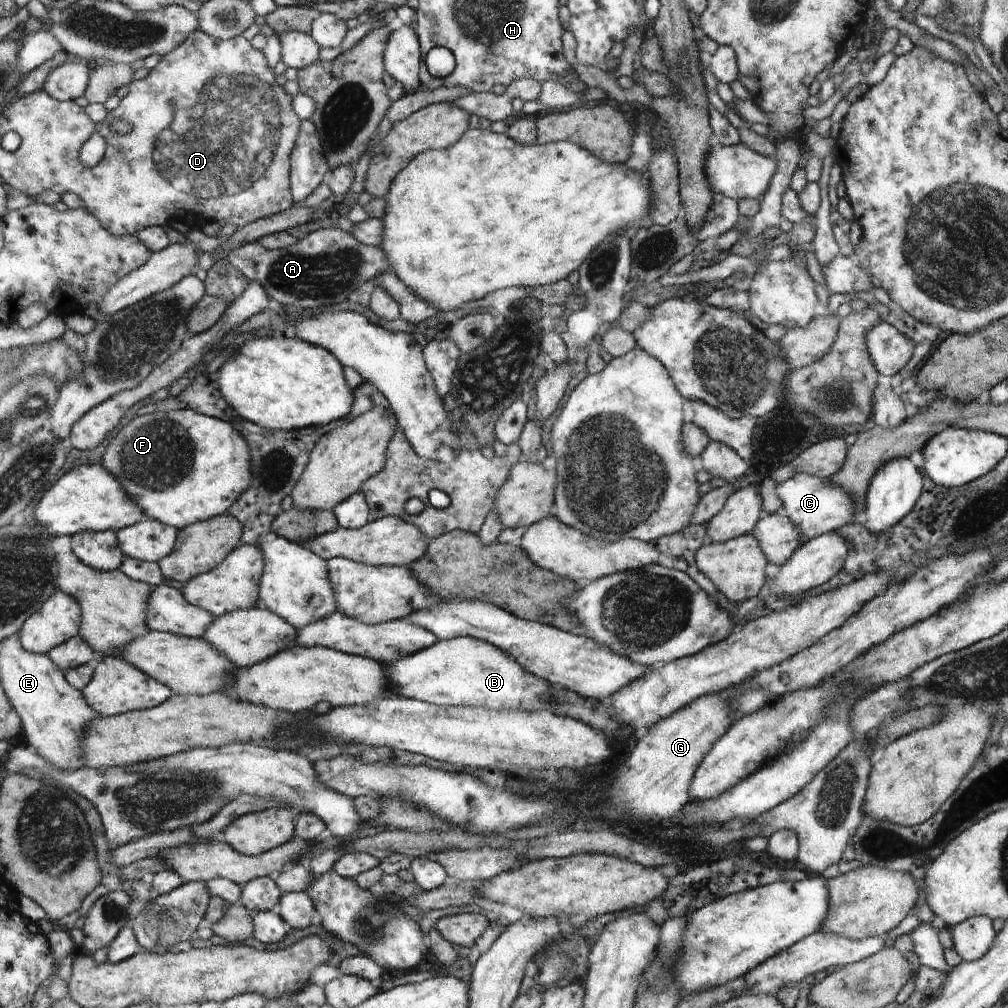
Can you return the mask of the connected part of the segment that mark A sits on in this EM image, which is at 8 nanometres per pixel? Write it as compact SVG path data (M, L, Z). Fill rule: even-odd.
M336 227L313 231L302 237L293 246L282 249L268 250L260 242L246 242L246 244L232 248L224 258L248 281L260 282L264 286L264 292L268 294L273 303L312 311L328 307L328 304L338 304L347 300L348 295L360 288L364 282L374 280L375 276L389 270L385 252L383 253L378 245L362 244L350 233Z

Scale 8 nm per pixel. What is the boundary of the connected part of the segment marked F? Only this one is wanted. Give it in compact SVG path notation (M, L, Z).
M180 409L144 414L123 426L112 437L103 466L140 504L146 519L182 530L224 515L251 487L250 449L227 421Z

